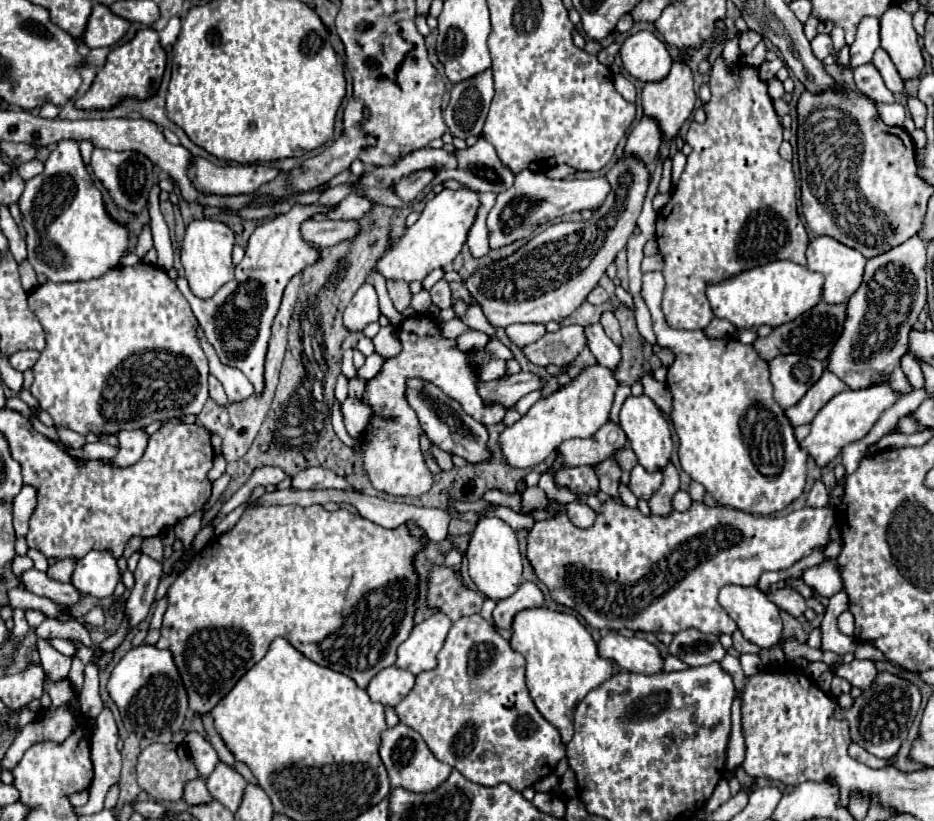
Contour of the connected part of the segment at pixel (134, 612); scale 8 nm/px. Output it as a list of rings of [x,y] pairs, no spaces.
[[[142,554],[134,578],[136,578],[136,586],[132,588],[130,598],[126,600],[126,614],[130,616],[130,628],[142,622],[150,606],[154,604],[156,588],[162,578],[162,564],[152,560],[148,554]]]

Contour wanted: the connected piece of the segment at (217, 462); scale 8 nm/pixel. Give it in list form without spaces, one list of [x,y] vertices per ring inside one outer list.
[[[216,456],[214,458],[214,468],[208,472],[208,480],[218,480],[222,474],[226,472],[226,460],[224,460],[224,456]]]

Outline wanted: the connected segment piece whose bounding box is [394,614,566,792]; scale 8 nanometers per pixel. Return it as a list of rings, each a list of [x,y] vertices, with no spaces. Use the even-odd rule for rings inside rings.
[[[480,614],[464,616],[456,620],[444,640],[442,650],[436,656],[438,666],[416,676],[414,688],[408,696],[394,706],[400,722],[416,730],[432,754],[456,768],[470,782],[480,786],[510,784],[516,792],[534,786],[556,770],[556,764],[566,756],[566,746],[560,740],[560,732],[538,712],[524,682],[526,660],[522,654],[510,648],[498,630],[486,622]]]

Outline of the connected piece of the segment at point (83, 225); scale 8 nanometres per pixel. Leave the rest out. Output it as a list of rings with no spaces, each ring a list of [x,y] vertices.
[[[62,140],[44,162],[44,172],[26,182],[26,188],[20,196],[20,210],[26,230],[28,262],[34,266],[36,274],[46,274],[52,282],[80,282],[100,278],[104,272],[120,264],[120,258],[128,246],[128,230],[106,214],[102,194],[94,186],[80,158],[78,142],[74,140]]]

